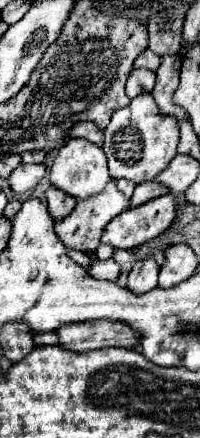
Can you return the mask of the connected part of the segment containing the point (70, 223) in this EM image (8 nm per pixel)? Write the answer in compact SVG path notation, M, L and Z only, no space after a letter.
M110 179L108 185L106 185L106 189L104 189L102 193L98 193L98 195L86 199L86 201L78 201L76 209L74 209L66 219L58 221L58 223L54 225L54 229L56 229L56 235L62 239L64 245L74 247L74 249L78 249L78 251L88 251L88 249L94 251L94 249L100 245L100 237L102 237L104 227L106 227L116 215L120 215L124 209L128 209L128 199L126 199L124 193L116 187L116 181Z

